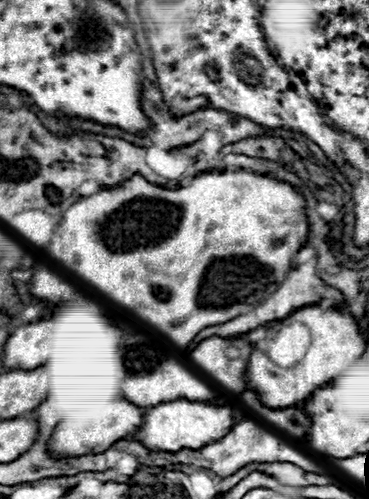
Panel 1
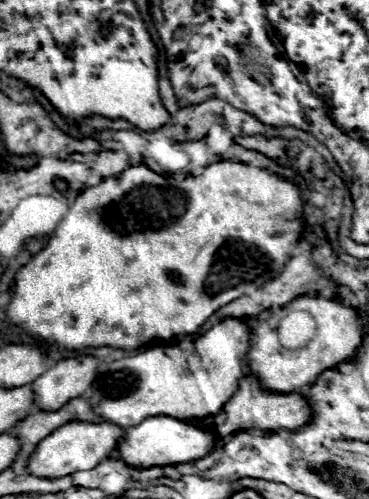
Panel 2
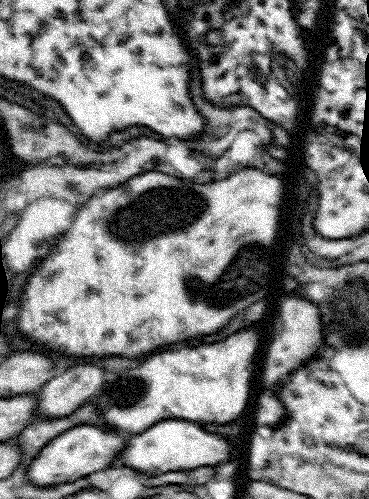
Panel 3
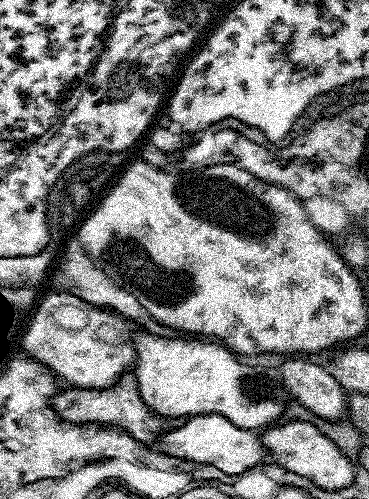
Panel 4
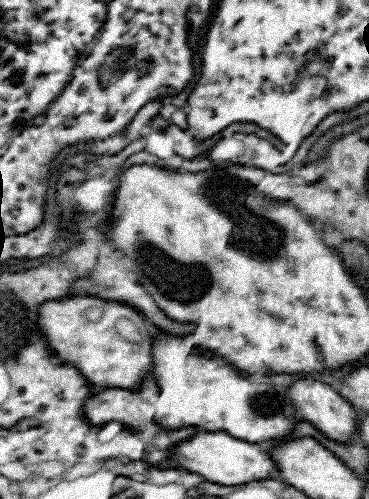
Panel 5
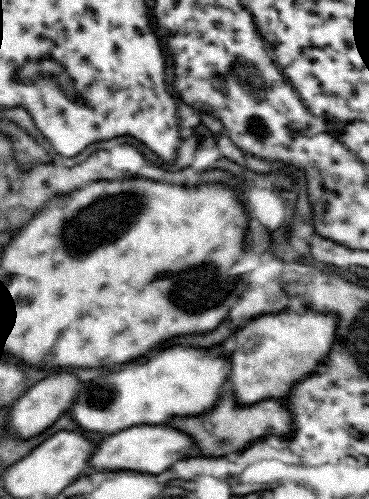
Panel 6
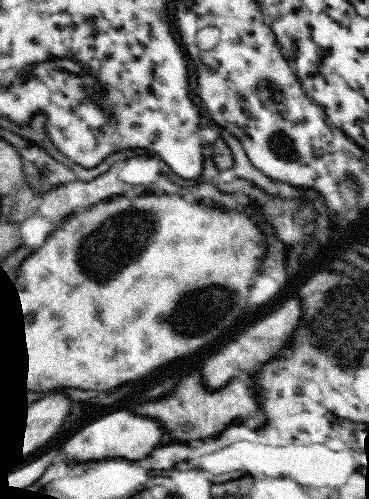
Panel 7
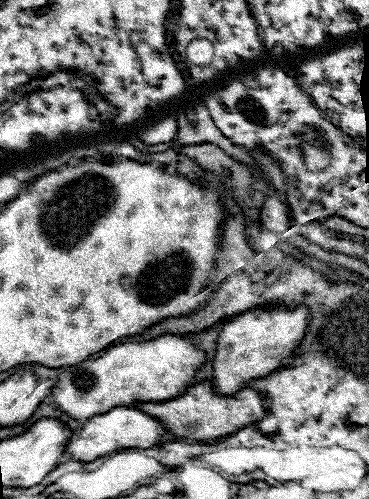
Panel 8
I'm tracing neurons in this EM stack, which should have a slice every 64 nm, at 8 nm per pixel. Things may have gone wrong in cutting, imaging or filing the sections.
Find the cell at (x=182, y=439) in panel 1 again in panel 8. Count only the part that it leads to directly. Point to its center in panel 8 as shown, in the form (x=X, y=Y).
(x=122, y=429)

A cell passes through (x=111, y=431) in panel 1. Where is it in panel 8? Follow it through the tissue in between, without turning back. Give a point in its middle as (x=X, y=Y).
(x=23, y=461)

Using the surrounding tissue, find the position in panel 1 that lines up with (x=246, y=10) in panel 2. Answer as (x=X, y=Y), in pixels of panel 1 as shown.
(x=241, y=17)

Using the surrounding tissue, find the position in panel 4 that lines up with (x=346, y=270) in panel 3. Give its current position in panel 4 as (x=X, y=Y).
(x=7, y=285)

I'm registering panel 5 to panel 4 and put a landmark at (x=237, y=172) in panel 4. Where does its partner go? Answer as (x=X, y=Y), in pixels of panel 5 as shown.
(x=252, y=168)

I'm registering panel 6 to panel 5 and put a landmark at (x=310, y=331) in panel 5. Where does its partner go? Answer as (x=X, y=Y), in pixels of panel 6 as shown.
(x=63, y=321)

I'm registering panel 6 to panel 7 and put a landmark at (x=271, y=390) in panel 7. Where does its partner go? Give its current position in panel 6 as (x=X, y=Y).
(x=294, y=409)

